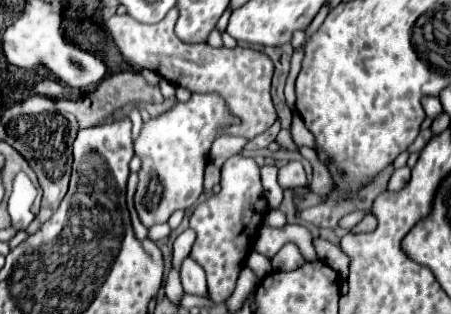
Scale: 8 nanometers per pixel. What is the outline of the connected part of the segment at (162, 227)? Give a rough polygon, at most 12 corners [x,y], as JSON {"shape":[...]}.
{"shape":[[168,223],[148,229],[148,239],[157,242],[171,233]]}

